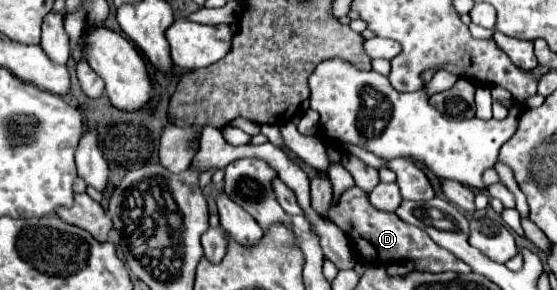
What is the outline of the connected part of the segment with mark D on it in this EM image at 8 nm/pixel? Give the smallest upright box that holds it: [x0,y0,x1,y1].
[329,186,471,273]

